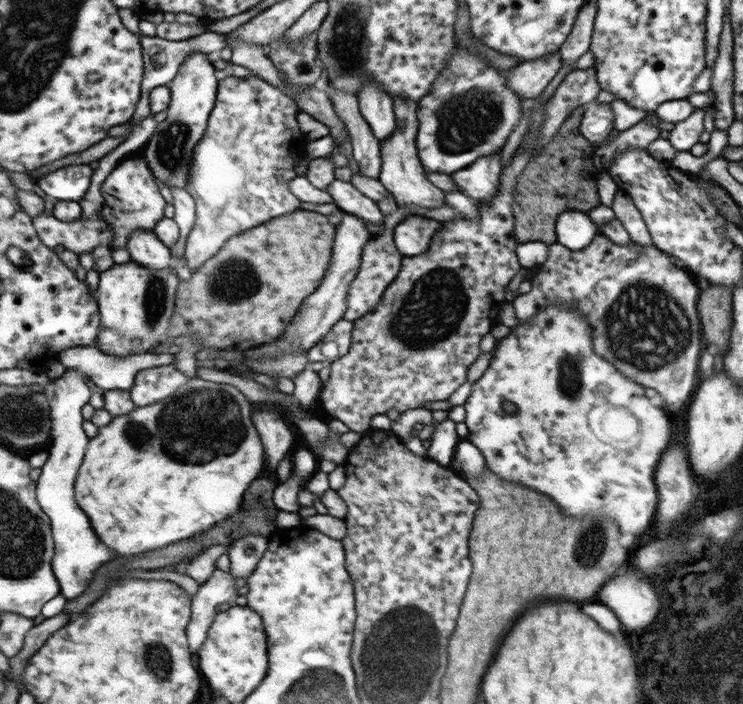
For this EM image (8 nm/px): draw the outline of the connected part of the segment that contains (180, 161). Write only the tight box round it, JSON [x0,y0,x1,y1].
[140,53,216,191]

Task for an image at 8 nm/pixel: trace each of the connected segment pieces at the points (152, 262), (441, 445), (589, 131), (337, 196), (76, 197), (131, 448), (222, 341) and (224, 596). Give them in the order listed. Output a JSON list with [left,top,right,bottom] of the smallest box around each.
[[128,231,172,270],[427,419,462,466],[580,102,615,142],[326,179,384,225],[38,166,94,202],[77,377,264,556],[168,208,337,352],[187,569,237,652]]

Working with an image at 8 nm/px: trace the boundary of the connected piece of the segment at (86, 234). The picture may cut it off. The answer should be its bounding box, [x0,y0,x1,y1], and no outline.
[34,212,116,254]

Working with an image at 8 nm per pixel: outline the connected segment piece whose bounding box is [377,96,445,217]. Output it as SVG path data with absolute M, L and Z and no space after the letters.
M392 96L395 104L396 130L390 138L380 142L382 169L377 179L395 198L397 206L404 210L406 217L422 217L420 210L430 210L444 206L443 190L433 186L426 177L426 171L417 156L416 136L418 134L418 119L416 118L417 103L410 98L396 98Z

